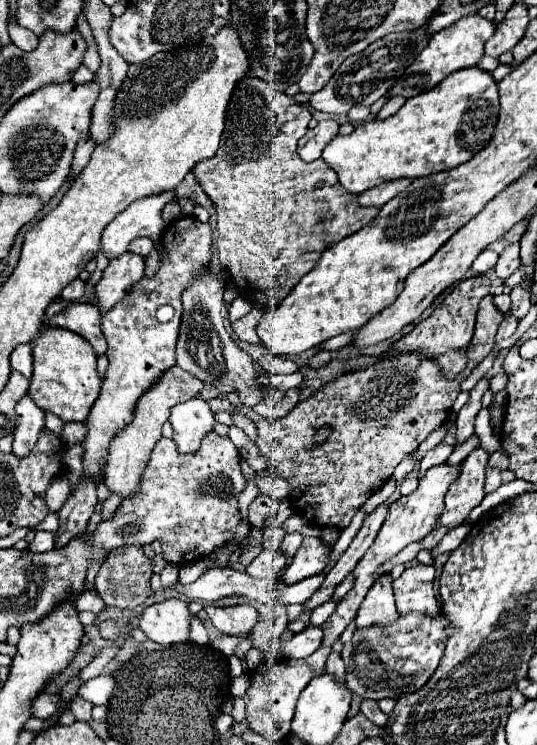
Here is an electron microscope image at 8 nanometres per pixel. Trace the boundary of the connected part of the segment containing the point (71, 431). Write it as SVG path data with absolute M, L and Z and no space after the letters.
M67 422L63 428L63 440L67 446L73 446L77 442L81 442L87 434L87 426L83 422Z

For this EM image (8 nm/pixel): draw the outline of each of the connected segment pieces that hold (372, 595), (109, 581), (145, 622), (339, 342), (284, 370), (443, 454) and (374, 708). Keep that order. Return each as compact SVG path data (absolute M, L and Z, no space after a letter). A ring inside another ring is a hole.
M383 574L373 586L371 592L367 592L365 600L359 606L359 612L355 616L357 628L371 628L371 626L391 626L397 620L397 608L391 592L391 576Z
M141 546L117 548L115 552L111 552L111 556L107 556L103 566L99 568L97 578L95 578L95 588L107 606L133 610L133 608L141 606L145 602L145 598L151 594L151 586L149 586L151 574L153 574L151 560L143 554Z
M179 598L161 600L141 614L141 630L159 644L181 644L189 640L189 618L187 602Z
M349 331L335 336L321 344L321 350L335 351L350 343L355 331Z
M267 354L265 358L261 358L261 368L265 372L269 372L269 374L289 374L289 372L297 372L295 362L285 360L285 358L279 358L279 356L273 356L273 354Z
M443 444L435 446L433 450L429 450L429 452L425 454L425 458L421 460L421 466L419 466L419 478L423 478L423 474L425 474L429 468L443 464L443 462L449 458L451 452L453 452L453 446L443 446Z
M363 700L363 702L361 702L361 712L363 712L373 724L377 724L377 726L381 726L381 728L387 724L387 716L379 710L377 702L373 702L373 700Z

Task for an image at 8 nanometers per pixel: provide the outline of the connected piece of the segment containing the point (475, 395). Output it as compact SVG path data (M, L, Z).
M483 376L477 382L477 386L469 392L467 404L457 412L457 422L455 422L455 428L457 428L455 438L457 438L457 442L455 442L455 446L463 444L467 438L473 436L473 432L475 432L473 430L473 420L475 420L475 414L481 410L481 396L483 396L483 392L487 388L489 388L489 380L487 380L487 376Z

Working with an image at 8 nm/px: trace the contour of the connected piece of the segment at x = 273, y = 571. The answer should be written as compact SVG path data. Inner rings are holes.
M263 550L249 566L247 566L247 574L255 576L255 578L275 578L283 572L287 564L287 558L281 552L269 552Z

